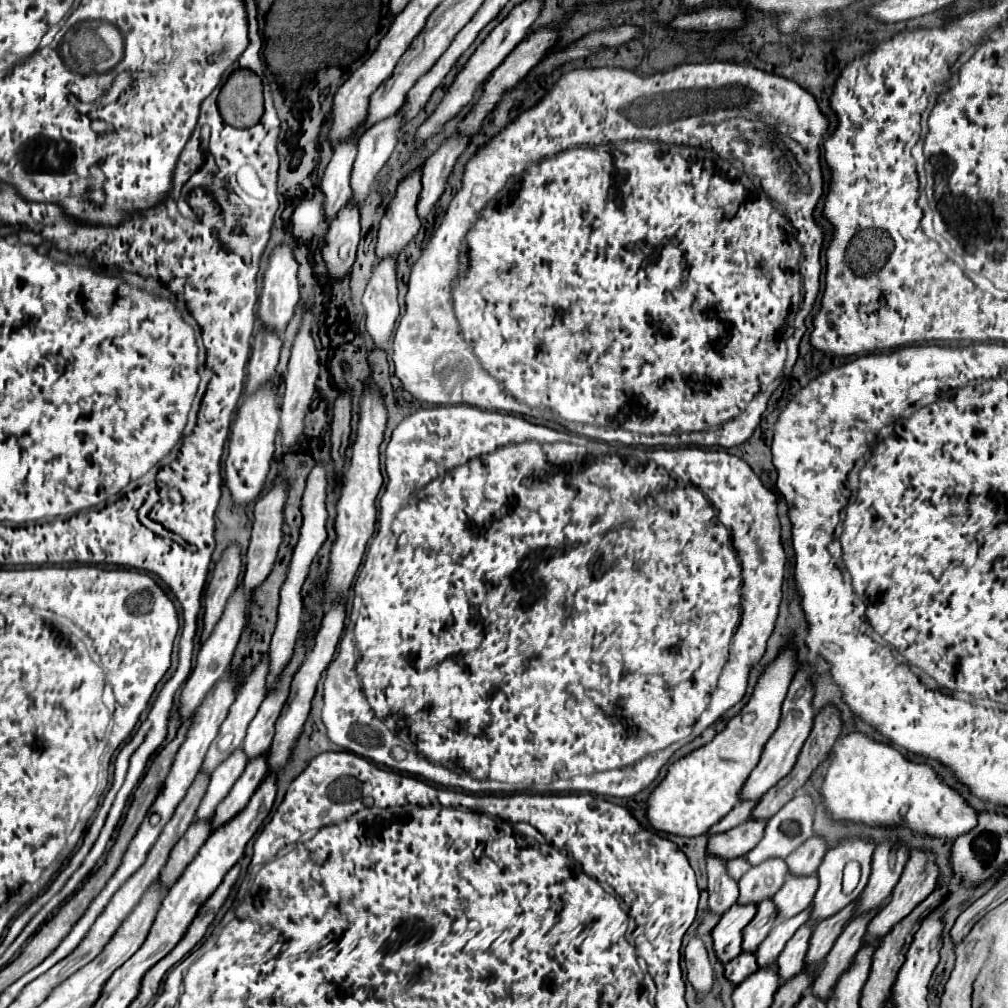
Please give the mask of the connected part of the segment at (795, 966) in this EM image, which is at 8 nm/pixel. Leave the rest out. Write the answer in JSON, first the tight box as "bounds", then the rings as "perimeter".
{"bounds":[777,922,813,984],"perimeter":[[[805,922],[803,928],[799,928],[793,934],[789,944],[781,952],[779,962],[777,962],[777,972],[779,972],[781,984],[789,982],[793,976],[797,976],[805,968],[805,952],[807,952],[807,946],[809,946],[811,928],[813,926],[809,926],[809,922]]]}

